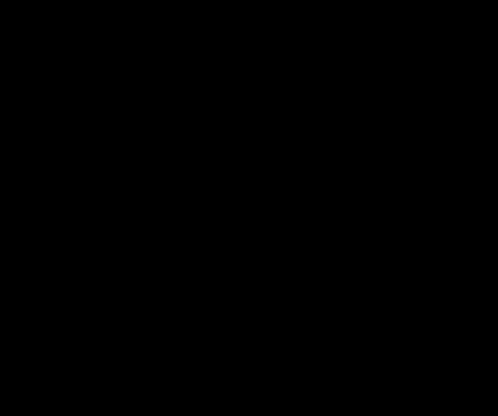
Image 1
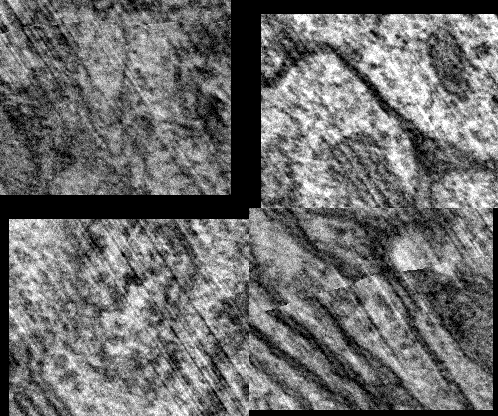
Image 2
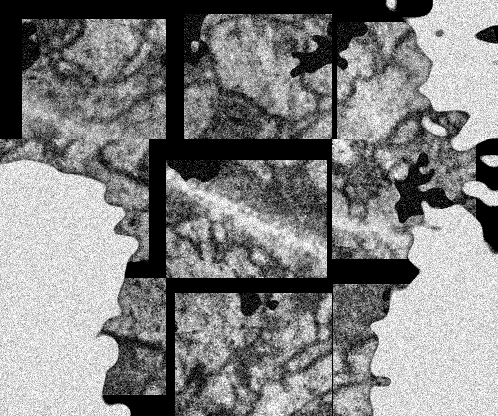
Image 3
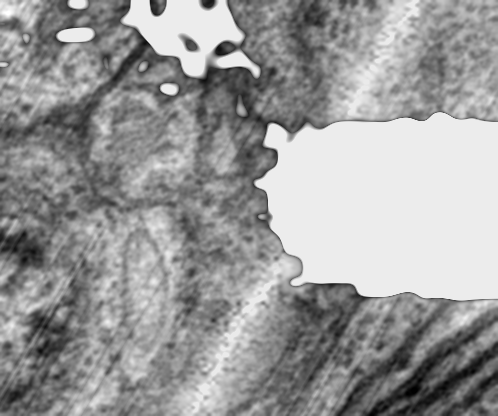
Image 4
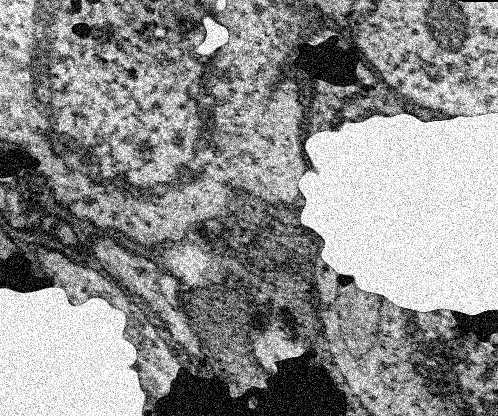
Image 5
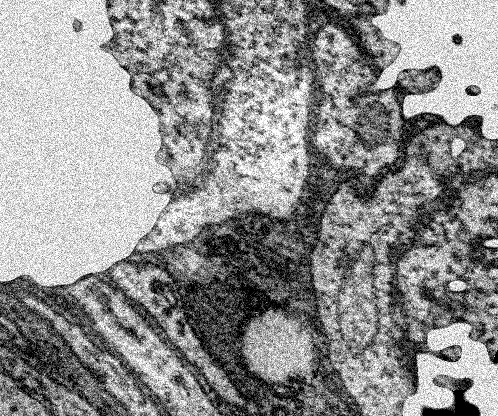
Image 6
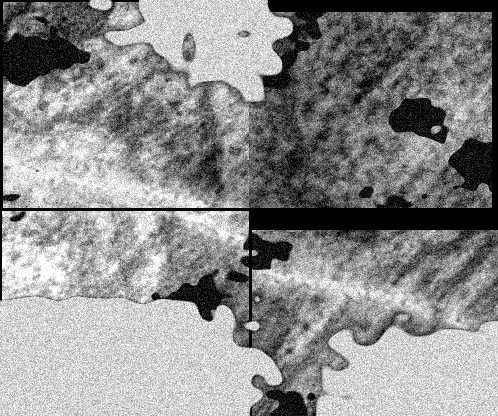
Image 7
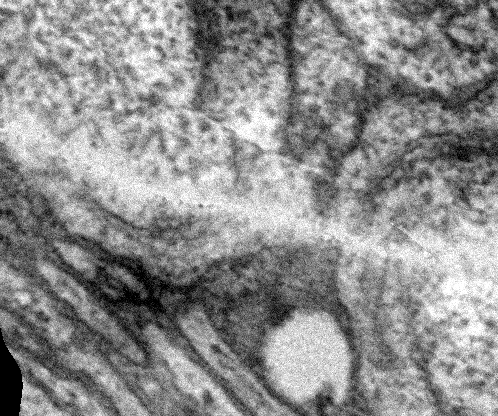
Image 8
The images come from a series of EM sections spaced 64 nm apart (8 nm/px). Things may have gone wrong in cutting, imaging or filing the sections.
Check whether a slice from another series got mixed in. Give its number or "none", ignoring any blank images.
3

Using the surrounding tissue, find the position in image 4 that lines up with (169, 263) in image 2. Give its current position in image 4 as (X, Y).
(327, 34)

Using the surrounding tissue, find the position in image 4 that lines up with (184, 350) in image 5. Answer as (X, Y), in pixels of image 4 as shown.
(307, 359)

